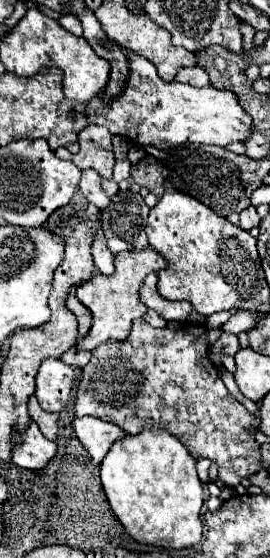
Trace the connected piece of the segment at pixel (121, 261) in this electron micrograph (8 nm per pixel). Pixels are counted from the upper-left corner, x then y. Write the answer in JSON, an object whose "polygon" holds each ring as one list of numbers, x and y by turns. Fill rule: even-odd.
{"polygon":[[153,248,141,252,119,252,115,256,115,272,111,276,97,274,91,280,83,282,75,294,79,302,91,310,93,324,89,334,77,342,77,348,93,350,107,340,119,340,119,342,125,340,131,330,131,320,141,318,147,312,147,306,139,302,139,286,143,284,143,278,149,272,159,272,161,268,165,268,165,264,167,264,165,258,157,254]]}

